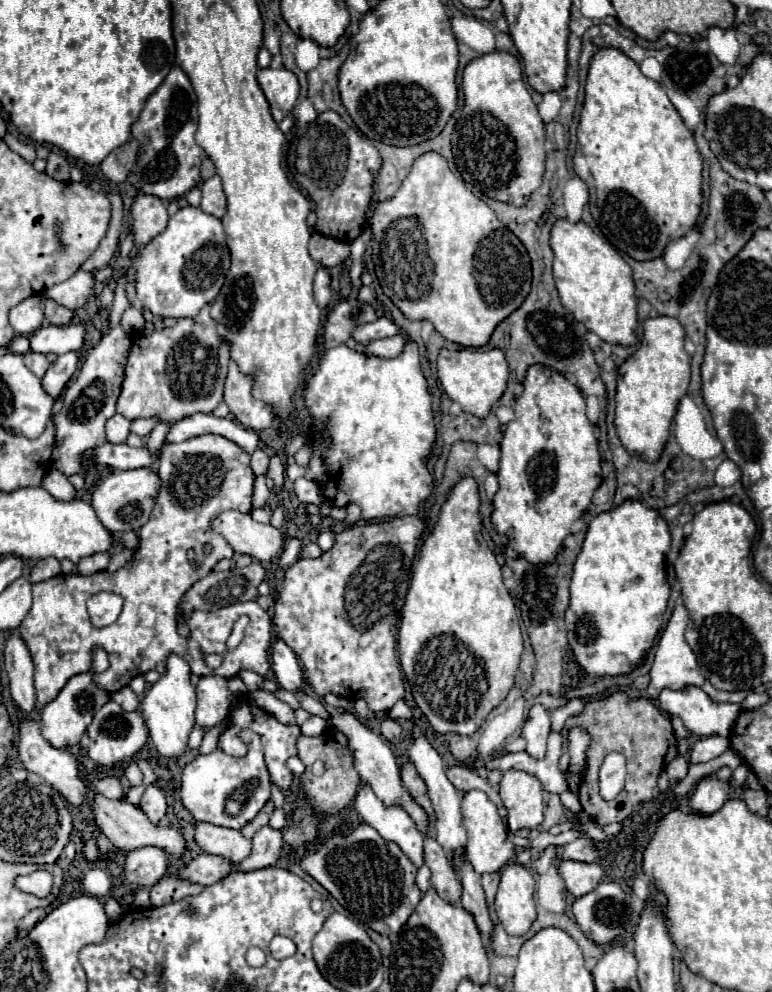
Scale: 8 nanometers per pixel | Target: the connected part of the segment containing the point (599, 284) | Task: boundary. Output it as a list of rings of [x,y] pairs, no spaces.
[[[558,220],[552,228],[550,244],[554,250],[554,278],[562,304],[572,312],[572,316],[582,322],[590,332],[598,334],[604,342],[634,346],[638,336],[638,298],[632,280],[632,268],[620,252],[606,238],[584,222],[572,224],[568,220]]]

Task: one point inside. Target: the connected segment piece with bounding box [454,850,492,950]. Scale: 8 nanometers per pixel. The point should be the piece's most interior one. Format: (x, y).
(473, 900)

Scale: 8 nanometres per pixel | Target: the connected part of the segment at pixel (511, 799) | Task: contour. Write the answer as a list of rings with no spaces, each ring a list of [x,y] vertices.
[[[508,770],[500,782],[500,798],[508,808],[510,830],[534,830],[542,824],[544,800],[542,784],[536,776],[520,770]]]

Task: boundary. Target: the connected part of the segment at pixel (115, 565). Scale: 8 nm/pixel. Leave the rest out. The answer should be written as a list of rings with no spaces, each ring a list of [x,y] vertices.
[[[124,548],[122,552],[118,552],[118,554],[114,554],[112,558],[110,558],[110,564],[108,564],[108,570],[110,572],[114,572],[114,570],[118,570],[118,568],[122,568],[128,560],[130,560],[130,556],[132,556],[132,552],[128,550],[128,548]]]

